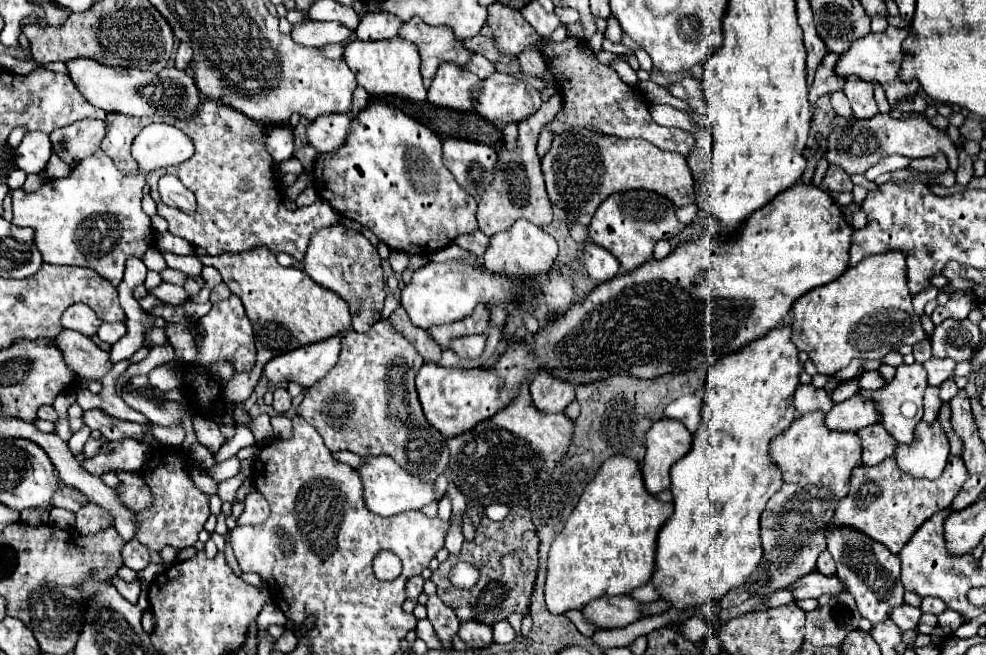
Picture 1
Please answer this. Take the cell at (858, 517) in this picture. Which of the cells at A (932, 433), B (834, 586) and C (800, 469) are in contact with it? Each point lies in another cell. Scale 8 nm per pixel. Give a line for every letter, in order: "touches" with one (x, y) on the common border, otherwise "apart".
A: touches (918, 476)
B: apart
C: touches (847, 492)

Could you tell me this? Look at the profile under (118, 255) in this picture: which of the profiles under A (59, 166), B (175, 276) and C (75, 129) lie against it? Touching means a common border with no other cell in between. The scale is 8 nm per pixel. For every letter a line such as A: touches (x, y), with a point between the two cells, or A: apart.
A: touches (61, 177)
B: apart
C: touches (85, 157)

